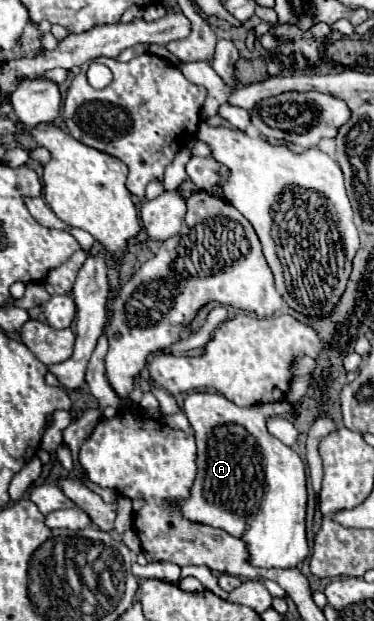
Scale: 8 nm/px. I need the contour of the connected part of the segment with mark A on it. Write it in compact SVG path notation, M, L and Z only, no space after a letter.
M192 392L184 400L184 414L188 416L196 444L198 444L198 472L188 500L182 500L182 512L188 520L212 524L224 528L226 532L240 536L248 544L250 564L260 568L292 568L298 566L308 556L306 542L306 474L300 456L274 438L266 430L266 420L276 414L284 414L292 408L290 402L258 404L250 408L240 408L228 398L212 392Z

